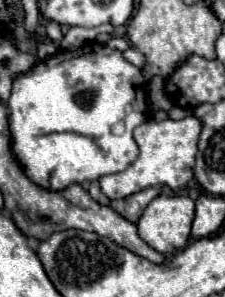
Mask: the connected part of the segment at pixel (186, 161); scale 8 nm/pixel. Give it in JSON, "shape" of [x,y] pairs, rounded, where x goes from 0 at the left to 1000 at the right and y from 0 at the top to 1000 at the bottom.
{"shape":[[[836,391],[818,404],[649,404],[596,438],[596,471],[622,498],[613,532],[542,579],[453,593],[444,633],[480,667],[560,667],[569,653],[622,646],[658,626],[747,626],[764,640],[827,626],[853,606],[853,559],[871,532],[871,478],[889,458],[889,411],[871,411],[862,391]]]}

